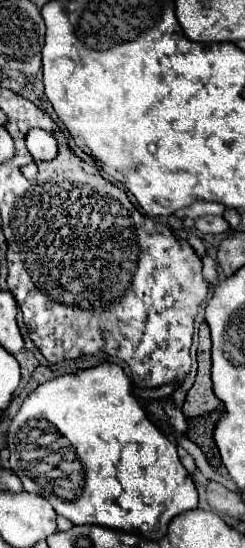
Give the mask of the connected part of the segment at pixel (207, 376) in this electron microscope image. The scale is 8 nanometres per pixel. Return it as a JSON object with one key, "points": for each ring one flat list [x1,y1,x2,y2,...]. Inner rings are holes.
{"points":[[205,322,199,328,197,362,199,362,197,378,191,390,187,392,187,398,183,404,185,418,201,418,215,410,223,410,223,402,211,390,211,338]]}

